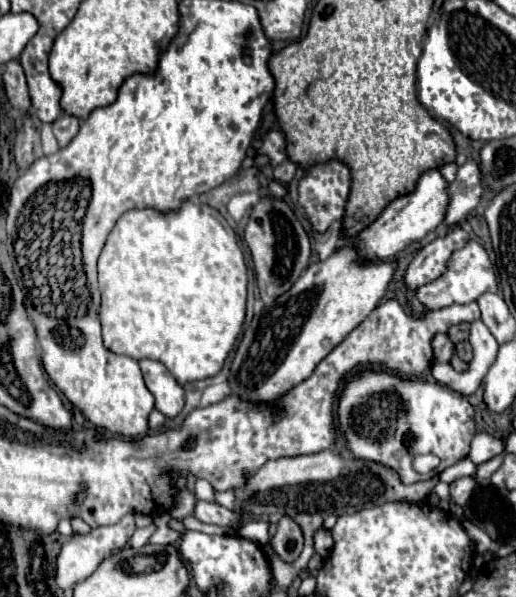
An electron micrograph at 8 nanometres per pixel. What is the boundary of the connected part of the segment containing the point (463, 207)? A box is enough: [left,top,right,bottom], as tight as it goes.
[445,162,485,226]

